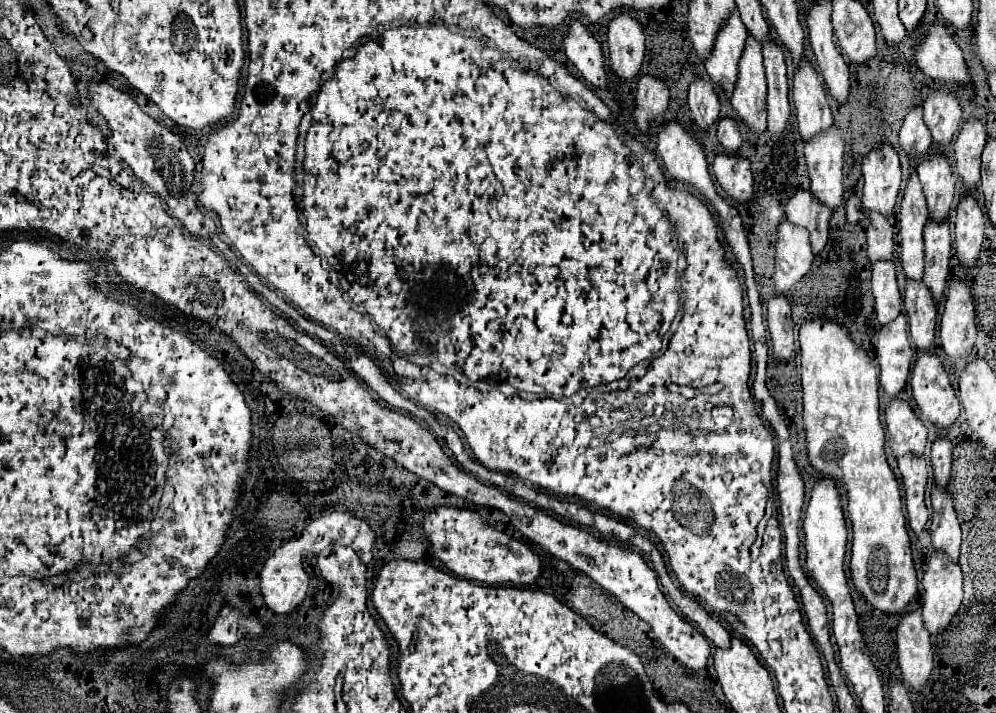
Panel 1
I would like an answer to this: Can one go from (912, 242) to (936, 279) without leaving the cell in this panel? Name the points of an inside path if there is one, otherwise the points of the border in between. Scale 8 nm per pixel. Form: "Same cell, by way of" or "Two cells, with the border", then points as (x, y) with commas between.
Two cells, with the border (922, 280), (922, 277), (924, 277), (925, 267), (925, 243), (923, 240), (923, 230), (927, 218), (929, 216)

